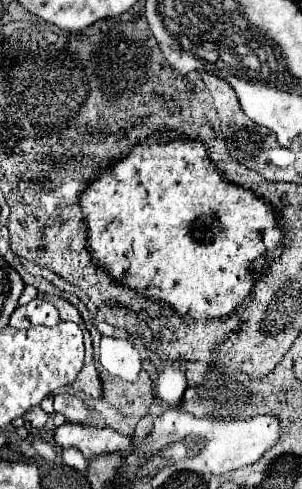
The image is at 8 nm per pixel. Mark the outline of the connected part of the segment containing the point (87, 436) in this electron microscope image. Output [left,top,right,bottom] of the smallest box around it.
[55,422,133,460]

